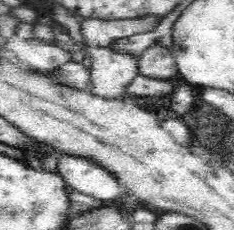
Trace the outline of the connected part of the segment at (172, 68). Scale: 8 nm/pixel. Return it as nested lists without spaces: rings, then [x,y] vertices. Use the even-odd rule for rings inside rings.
[[[152,44],[136,60],[138,75],[154,80],[169,80],[179,73],[168,47]]]

